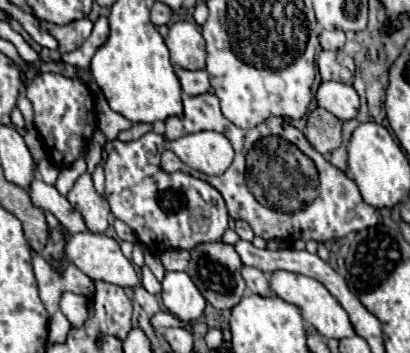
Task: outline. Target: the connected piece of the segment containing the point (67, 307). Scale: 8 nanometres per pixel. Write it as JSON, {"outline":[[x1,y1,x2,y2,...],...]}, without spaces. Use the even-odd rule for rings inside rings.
{"outline":[[62,293,60,297,60,311,66,315,66,319,74,325,74,327,82,327,82,323,88,317,88,299,84,295,76,295,76,293]]}

